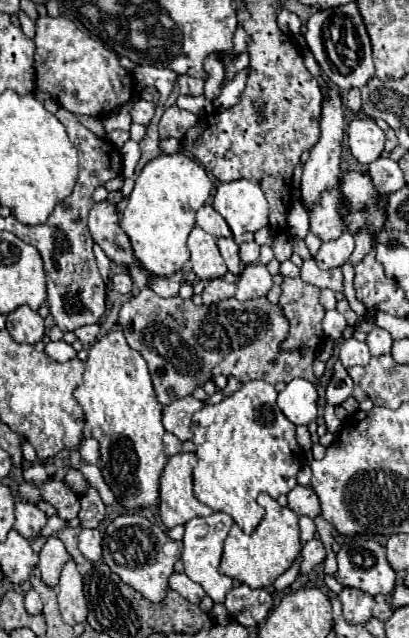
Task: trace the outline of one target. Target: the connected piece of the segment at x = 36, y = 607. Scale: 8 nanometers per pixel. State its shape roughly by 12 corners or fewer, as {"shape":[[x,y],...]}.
{"shape":[[32,589],[26,593],[24,607],[30,615],[42,613],[42,601]]}

